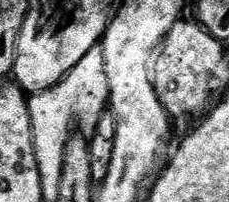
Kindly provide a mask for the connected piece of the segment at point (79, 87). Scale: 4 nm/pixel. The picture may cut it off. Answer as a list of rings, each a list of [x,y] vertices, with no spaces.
[[[98,45],[91,49],[75,69],[67,74],[49,90],[36,92],[29,101],[32,119],[32,133],[35,134],[36,161],[46,184],[56,184],[62,175],[66,145],[73,137],[71,129],[75,119],[96,126],[109,104],[110,81],[107,80],[106,51]]]

